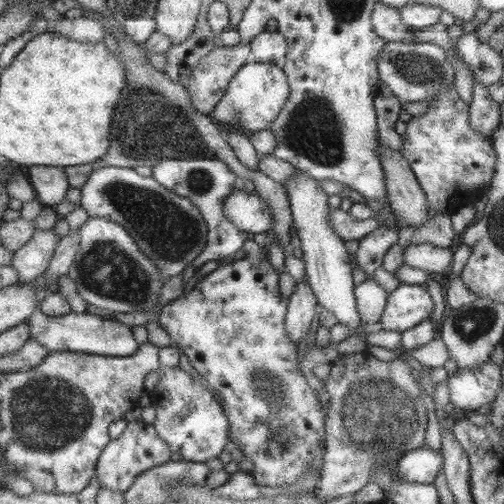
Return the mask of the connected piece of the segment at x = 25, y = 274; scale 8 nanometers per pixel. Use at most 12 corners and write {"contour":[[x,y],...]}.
{"contour":[[37,229],[15,252],[17,284],[32,284],[51,266],[55,230]]}

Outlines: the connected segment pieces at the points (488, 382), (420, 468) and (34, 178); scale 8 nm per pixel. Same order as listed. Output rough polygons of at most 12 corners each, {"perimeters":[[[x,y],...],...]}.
{"perimeters":[[[491,360],[447,378],[449,402],[463,412],[493,403],[501,376]],[[423,445],[399,458],[404,482],[432,484],[442,468],[440,448]],[[28,166],[35,197],[54,208],[67,198],[65,167]]]}

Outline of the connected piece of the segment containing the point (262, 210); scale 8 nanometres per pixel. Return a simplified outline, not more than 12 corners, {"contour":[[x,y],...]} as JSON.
{"contour":[[254,192],[225,197],[225,218],[250,235],[271,229],[269,206]]}

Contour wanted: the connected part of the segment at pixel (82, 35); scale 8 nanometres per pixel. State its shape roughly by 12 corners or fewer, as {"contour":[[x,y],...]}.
{"contour":[[59,19],[50,32],[79,42],[102,42],[99,22]]}

